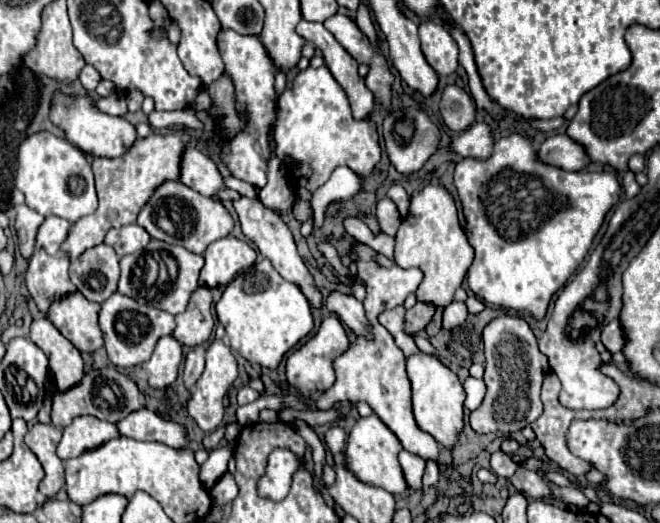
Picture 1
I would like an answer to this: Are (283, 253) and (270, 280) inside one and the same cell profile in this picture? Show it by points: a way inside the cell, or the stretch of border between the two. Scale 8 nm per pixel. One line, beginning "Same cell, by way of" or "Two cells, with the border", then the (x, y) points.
Two cells, with the border (264, 259), (269, 259), (273, 268), (285, 280), (296, 284), (306, 298)

